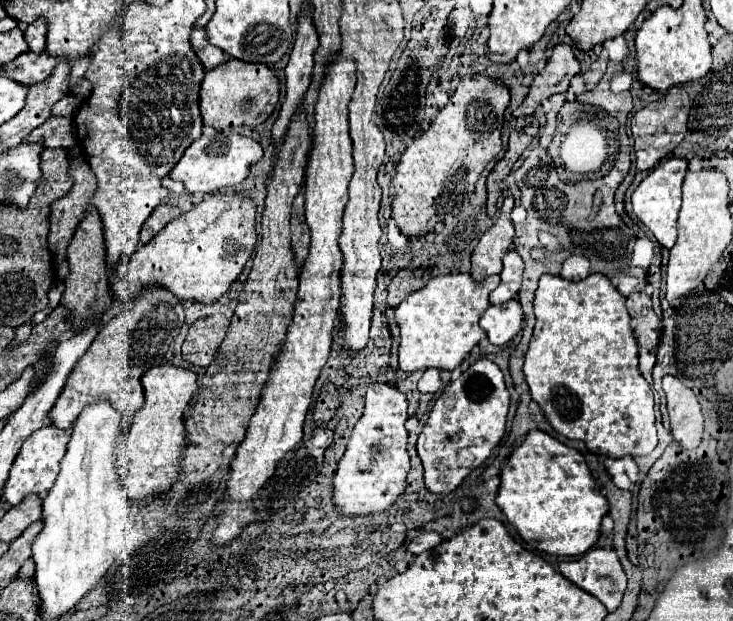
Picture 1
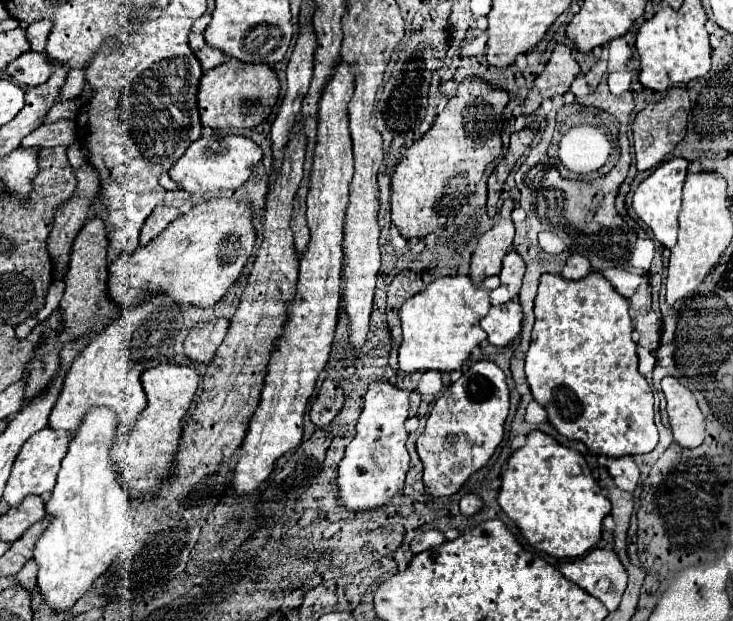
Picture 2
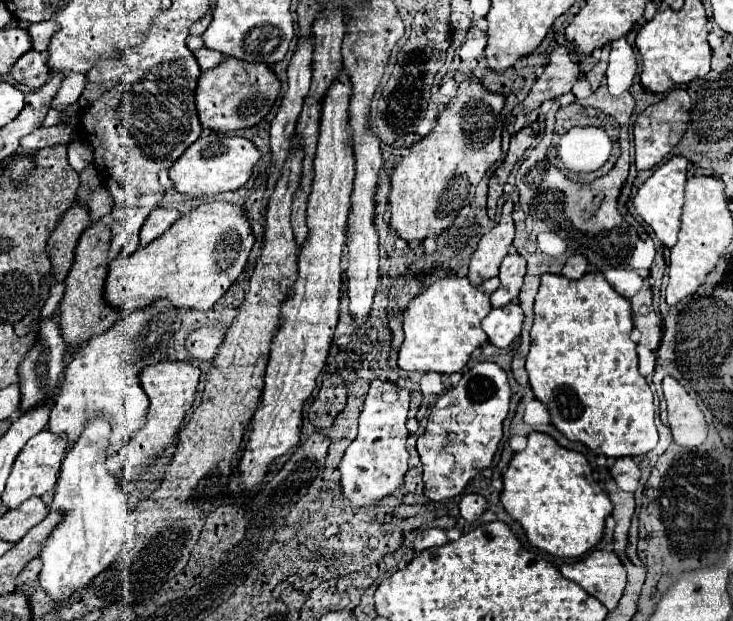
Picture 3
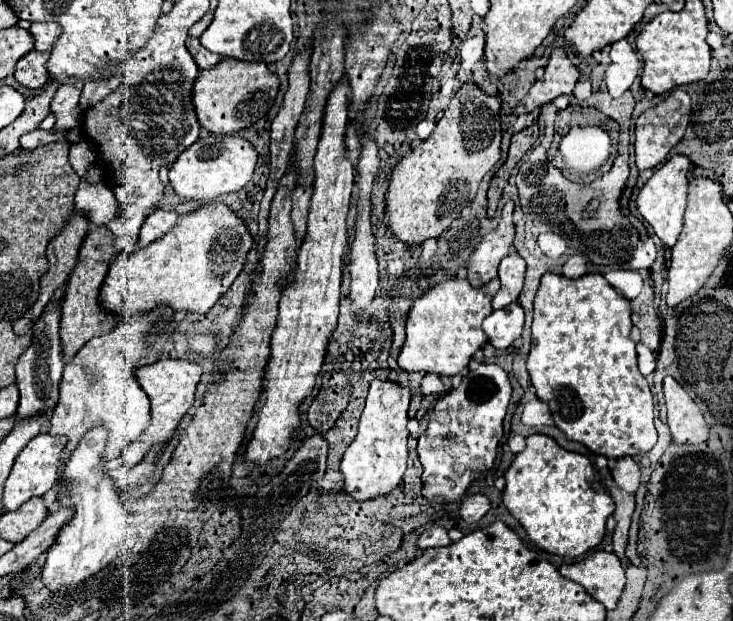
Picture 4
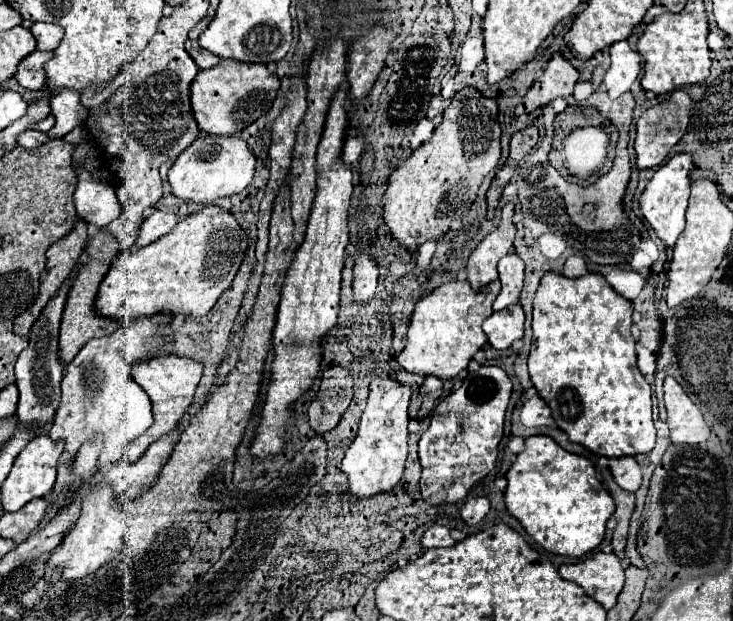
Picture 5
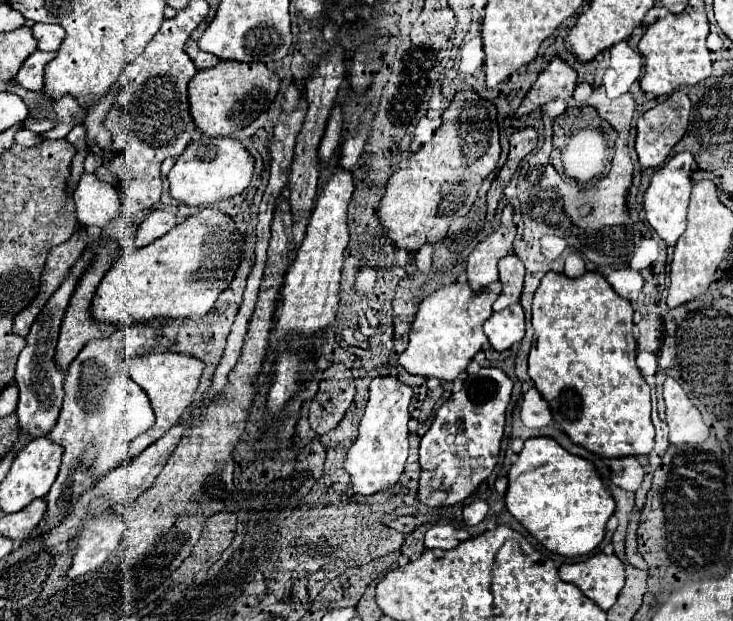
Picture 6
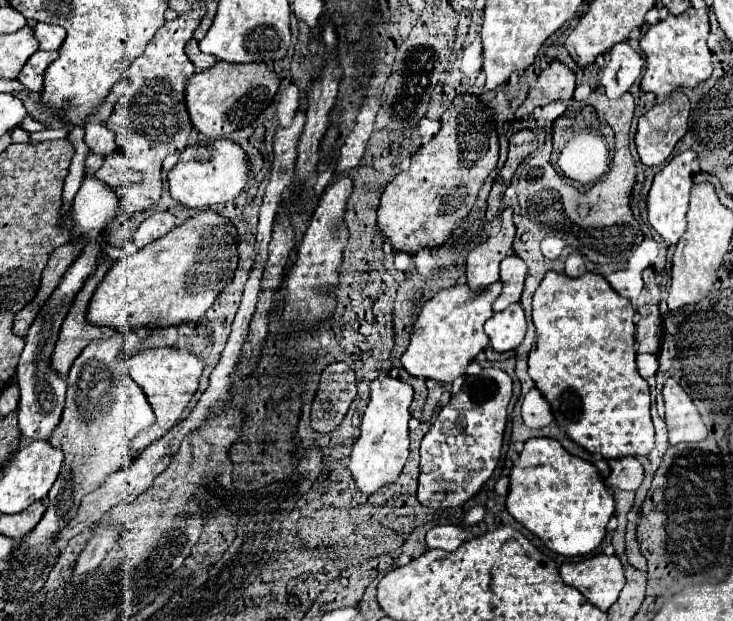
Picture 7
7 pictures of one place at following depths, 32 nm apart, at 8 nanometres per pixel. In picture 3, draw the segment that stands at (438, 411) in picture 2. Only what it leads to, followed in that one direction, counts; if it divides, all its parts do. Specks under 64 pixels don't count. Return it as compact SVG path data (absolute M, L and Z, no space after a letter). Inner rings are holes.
M480 362L474 368L470 368L462 380L458 382L458 386L446 390L438 402L434 404L430 418L428 418L428 426L426 432L418 438L418 454L420 454L420 462L424 466L424 494L432 500L432 502L440 502L440 500L448 500L454 498L458 494L462 494L462 490L466 488L466 484L484 468L488 468L492 464L492 458L498 450L498 444L502 440L502 422L508 414L508 402L510 402L510 384L508 384L508 376L506 372L492 362Z

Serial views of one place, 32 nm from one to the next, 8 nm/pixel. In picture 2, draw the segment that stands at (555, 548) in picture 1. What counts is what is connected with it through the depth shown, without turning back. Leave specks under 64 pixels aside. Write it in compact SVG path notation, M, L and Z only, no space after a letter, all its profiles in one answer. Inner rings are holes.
M530 432L526 446L516 450L508 460L508 468L502 474L498 504L518 524L530 546L558 558L576 558L594 548L602 536L602 520L612 510L610 500L592 478L584 456L576 450L560 446L552 436L544 432Z

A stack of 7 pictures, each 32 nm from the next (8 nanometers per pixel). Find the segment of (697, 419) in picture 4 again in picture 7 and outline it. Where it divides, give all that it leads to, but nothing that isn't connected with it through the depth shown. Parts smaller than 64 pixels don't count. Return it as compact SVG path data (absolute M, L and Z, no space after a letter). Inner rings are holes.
M674 378L666 380L662 396L666 404L666 426L670 444L676 446L680 442L704 440L708 430L702 422L702 416L694 406L692 398L682 390L682 386Z

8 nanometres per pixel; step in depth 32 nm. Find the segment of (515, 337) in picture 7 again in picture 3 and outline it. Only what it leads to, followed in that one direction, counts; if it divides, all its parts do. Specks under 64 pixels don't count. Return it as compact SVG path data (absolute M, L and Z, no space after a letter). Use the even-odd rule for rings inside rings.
M510 302L508 306L494 308L484 320L482 330L488 334L488 342L496 348L510 346L522 330L524 314L518 302Z

